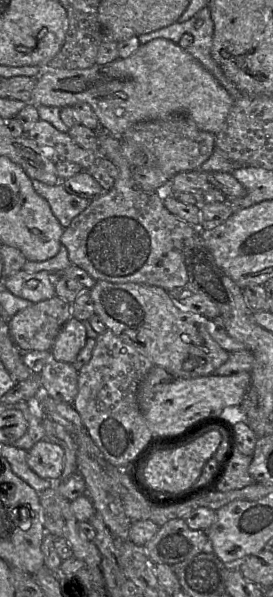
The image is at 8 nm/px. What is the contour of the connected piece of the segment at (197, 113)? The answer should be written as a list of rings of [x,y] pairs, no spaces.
[[[158,38],[141,45],[130,57],[105,65],[94,64],[87,69],[42,67],[29,103],[60,108],[88,103],[103,130],[122,136],[136,123],[175,114],[188,116],[200,130],[216,135],[234,101],[218,80],[179,44]]]

